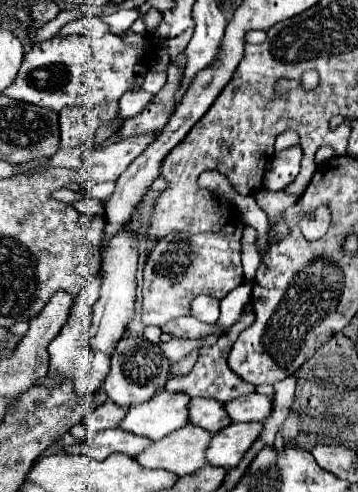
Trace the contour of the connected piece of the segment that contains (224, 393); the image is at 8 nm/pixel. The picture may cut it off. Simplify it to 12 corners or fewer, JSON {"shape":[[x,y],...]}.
{"shape":[[250,311],[200,349],[194,369],[170,379],[166,391],[226,403],[254,393],[226,363],[242,329],[254,323]]}

